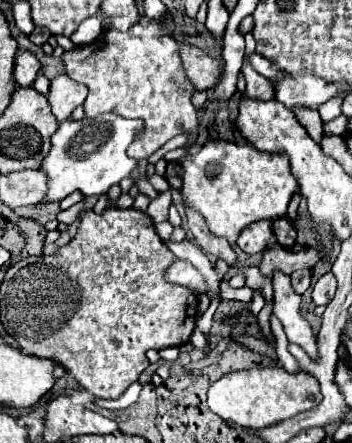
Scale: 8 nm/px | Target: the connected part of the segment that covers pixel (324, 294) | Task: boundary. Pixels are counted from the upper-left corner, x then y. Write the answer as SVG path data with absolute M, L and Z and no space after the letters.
M326 273L322 275L316 283L314 283L314 289L312 289L312 301L314 305L328 305L328 301L334 297L336 293L336 277L334 273Z

